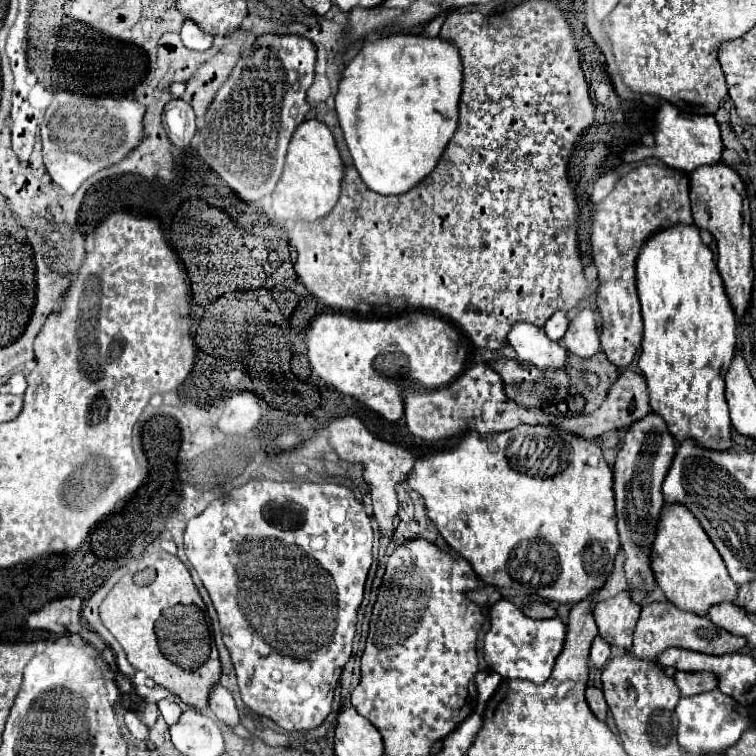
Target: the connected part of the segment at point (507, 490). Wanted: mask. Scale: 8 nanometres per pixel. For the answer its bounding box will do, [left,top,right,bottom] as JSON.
[407,425,621,603]

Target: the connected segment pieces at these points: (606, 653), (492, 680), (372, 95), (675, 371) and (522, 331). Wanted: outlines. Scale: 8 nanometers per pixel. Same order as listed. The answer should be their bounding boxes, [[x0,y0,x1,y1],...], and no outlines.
[[589,635,611,669],[475,671,501,715],[335,35,461,195],[637,223,737,449],[509,323,569,369]]

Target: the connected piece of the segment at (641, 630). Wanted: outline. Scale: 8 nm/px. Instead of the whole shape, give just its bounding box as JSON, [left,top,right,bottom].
[631,603,745,663]

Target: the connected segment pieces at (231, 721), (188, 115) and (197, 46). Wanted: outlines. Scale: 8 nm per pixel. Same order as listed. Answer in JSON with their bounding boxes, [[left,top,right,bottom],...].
[[211,685,241,727],[165,99,195,147],[181,19,213,51]]

